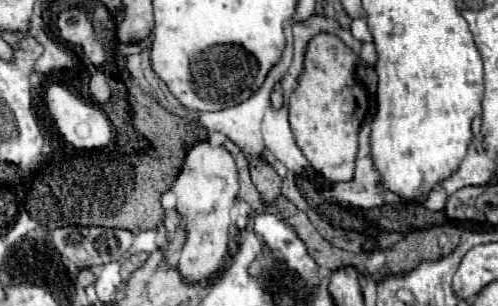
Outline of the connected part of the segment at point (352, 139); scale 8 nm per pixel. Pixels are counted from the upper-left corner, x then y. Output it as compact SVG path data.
M317 34L313 42L309 42L309 50L305 50L305 70L301 78L297 78L297 90L289 98L289 126L293 138L303 152L303 156L311 162L313 170L331 182L349 182L353 178L353 166L359 150L359 130L365 120L365 112L369 110L369 98L363 84L357 80L359 66L367 66L361 58L339 40L335 34Z

